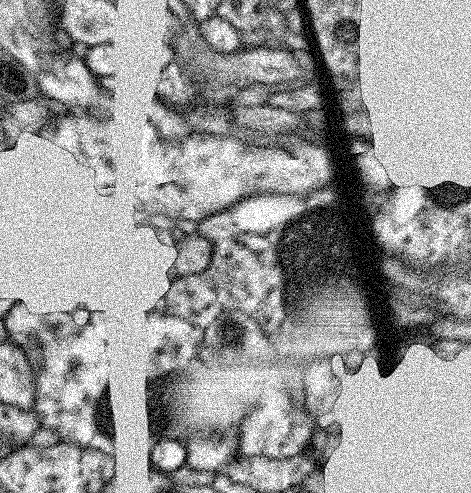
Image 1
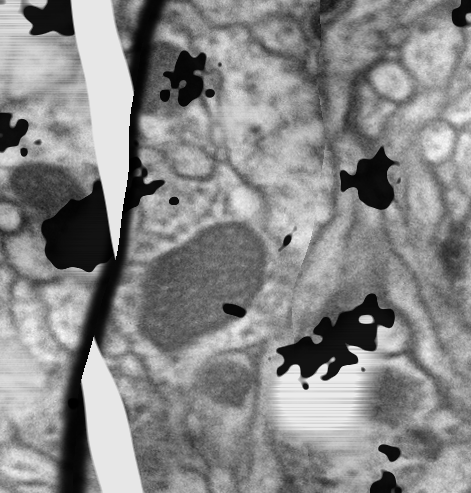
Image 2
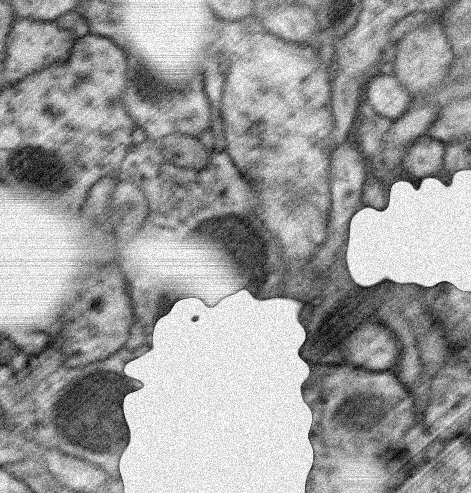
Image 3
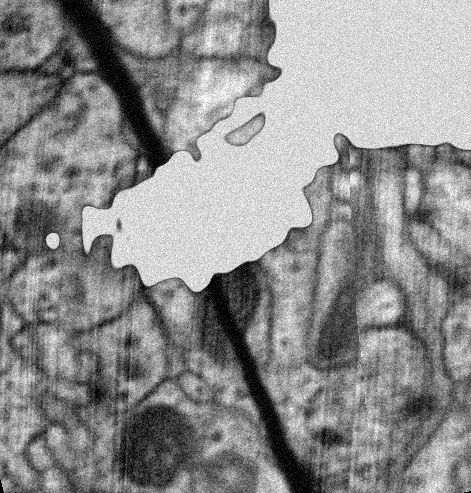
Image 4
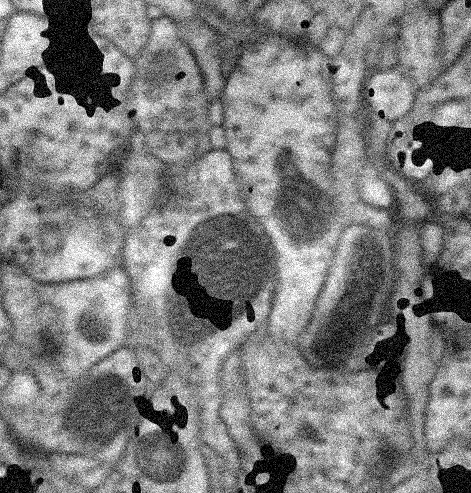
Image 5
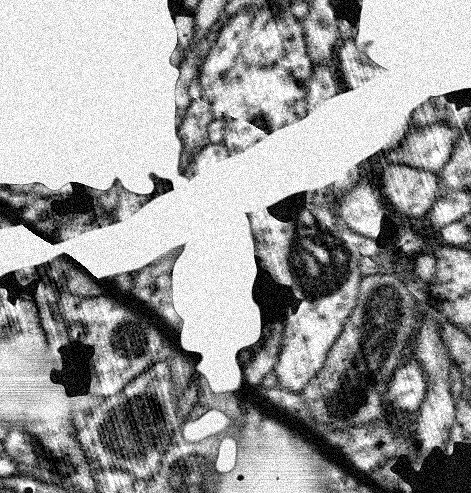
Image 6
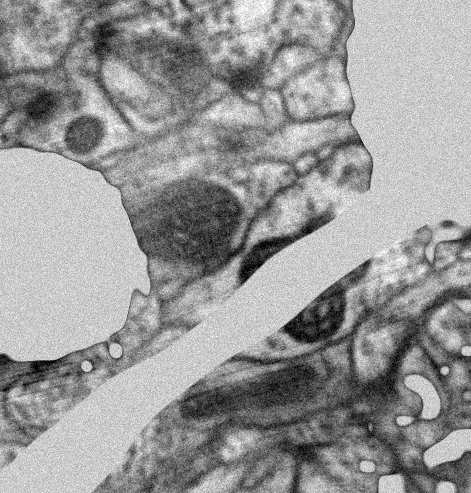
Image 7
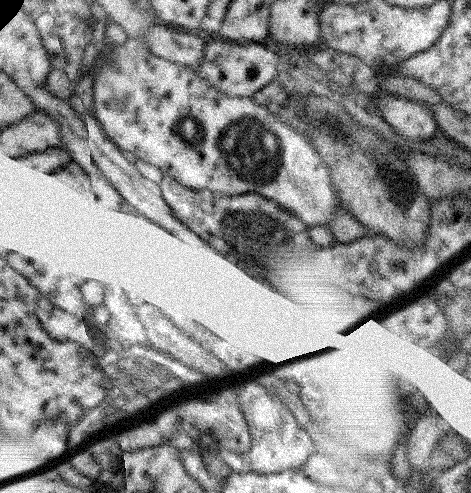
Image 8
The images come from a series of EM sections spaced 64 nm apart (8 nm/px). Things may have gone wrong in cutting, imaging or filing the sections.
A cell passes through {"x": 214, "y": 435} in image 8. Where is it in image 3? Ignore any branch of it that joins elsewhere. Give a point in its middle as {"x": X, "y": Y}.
{"x": 103, "y": 308}

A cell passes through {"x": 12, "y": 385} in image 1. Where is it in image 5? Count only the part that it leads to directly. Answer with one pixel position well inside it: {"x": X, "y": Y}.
{"x": 29, "y": 41}

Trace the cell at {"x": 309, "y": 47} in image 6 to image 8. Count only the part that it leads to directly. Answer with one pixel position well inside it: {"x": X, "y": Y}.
{"x": 121, "y": 9}

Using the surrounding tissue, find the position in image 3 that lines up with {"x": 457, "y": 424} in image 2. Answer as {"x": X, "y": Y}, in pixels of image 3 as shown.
{"x": 433, "y": 442}

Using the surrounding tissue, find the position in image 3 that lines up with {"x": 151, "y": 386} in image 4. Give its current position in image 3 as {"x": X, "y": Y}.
{"x": 107, "y": 351}

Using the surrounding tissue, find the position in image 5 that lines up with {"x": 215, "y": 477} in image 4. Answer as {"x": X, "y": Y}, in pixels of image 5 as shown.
{"x": 148, "y": 454}

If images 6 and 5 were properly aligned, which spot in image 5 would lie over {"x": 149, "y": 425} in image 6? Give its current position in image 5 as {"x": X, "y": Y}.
{"x": 115, "y": 405}

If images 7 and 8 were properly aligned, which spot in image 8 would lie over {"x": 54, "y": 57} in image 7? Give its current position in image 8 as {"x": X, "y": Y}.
{"x": 159, "y": 452}

